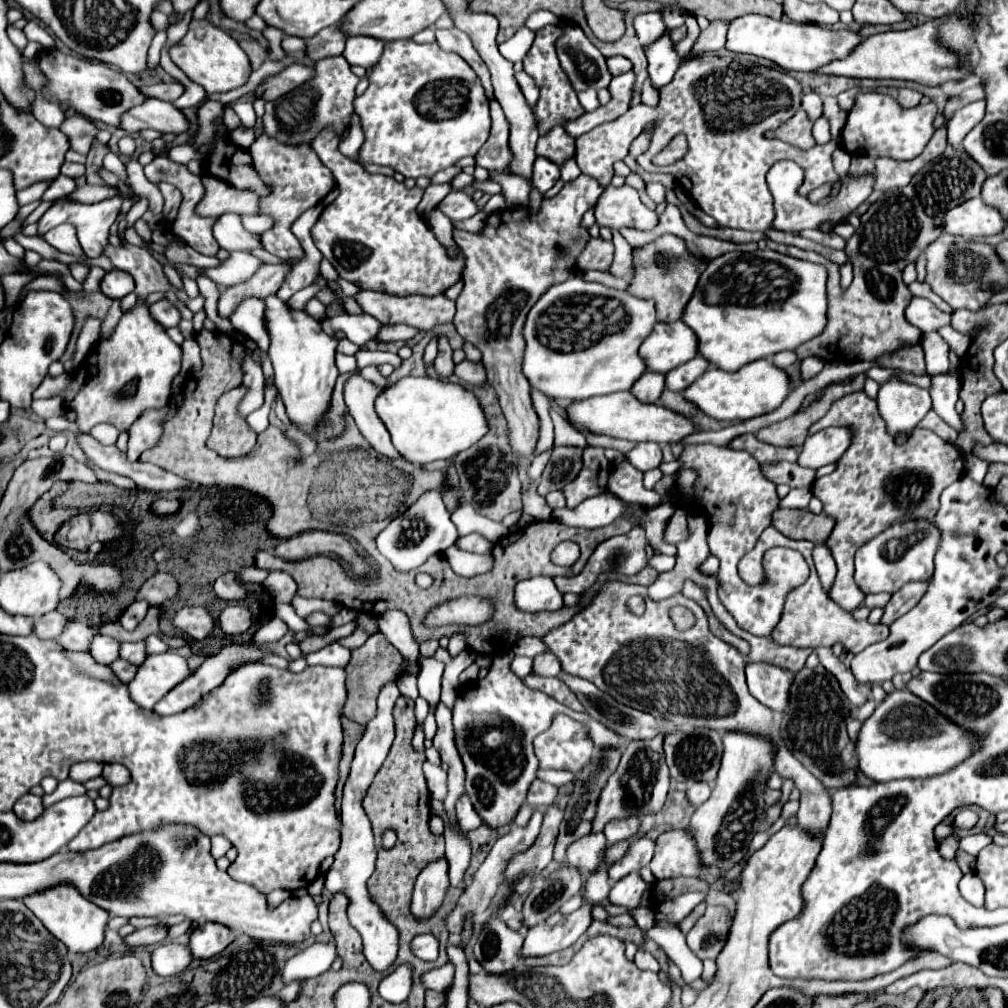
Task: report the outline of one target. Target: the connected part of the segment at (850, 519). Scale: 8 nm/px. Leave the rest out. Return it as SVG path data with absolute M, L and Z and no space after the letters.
M863 390L837 400L831 410L811 426L811 434L829 426L851 428L853 440L847 452L837 460L837 468L813 482L813 496L819 494L823 512L835 518L835 528L825 540L837 564L831 598L843 610L851 612L865 600L865 594L853 580L855 552L893 522L905 518L933 518L937 514L941 490L963 474L963 454L953 444L943 442L943 438L923 428L917 428L913 438L905 444L895 444L889 434L885 434L885 422L881 422L877 414L875 400Z

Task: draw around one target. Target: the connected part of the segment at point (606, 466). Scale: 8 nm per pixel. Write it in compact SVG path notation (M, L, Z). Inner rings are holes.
M585 446L581 472L573 482L561 488L567 500L567 508L575 508L581 500L605 492L609 472L611 472L611 462L605 458L603 448Z

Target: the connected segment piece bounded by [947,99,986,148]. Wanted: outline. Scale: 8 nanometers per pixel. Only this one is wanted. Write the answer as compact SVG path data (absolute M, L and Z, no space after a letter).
M985 99L971 102L971 104L963 106L961 110L957 110L947 122L947 144L957 148L963 142L963 138L969 134L969 130L977 122L981 122L981 118L985 116L985 110Z

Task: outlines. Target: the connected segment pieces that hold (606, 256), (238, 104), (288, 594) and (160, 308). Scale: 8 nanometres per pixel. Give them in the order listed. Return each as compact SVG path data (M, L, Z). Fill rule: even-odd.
M589 238L583 252L577 256L579 270L609 270L613 262L613 242L605 242L601 238Z
M237 100L229 104L229 106L231 106L231 108L237 113L246 128L254 128L256 115L252 103Z
M279 570L269 572L269 578L265 580L263 586L275 596L277 602L285 602L285 604L291 604L293 596L297 594L297 582L289 574Z
M159 300L151 306L151 314L157 322L163 322L165 328L171 328L171 326L177 326L181 322L181 312L173 306L171 300Z

